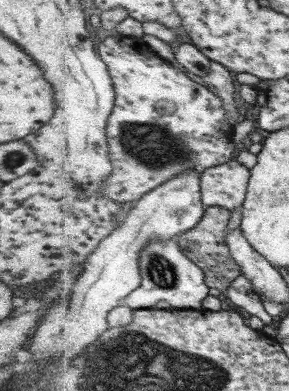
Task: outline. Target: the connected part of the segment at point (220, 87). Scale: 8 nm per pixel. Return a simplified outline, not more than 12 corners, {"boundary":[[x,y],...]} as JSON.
{"boundary":[[212,60],[212,71],[199,76],[224,100],[229,120],[238,122],[244,113],[236,108],[234,79],[225,65]]}

